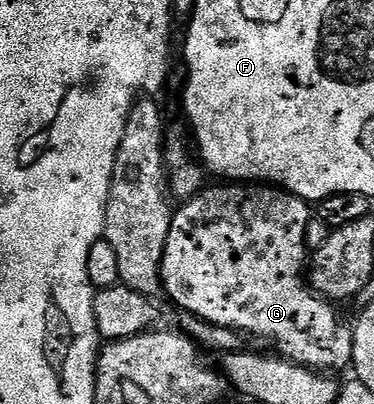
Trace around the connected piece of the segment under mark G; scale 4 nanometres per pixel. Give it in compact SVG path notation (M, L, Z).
M228 182L223 185L225 188L205 187L200 195L193 196L181 203L175 209L172 218L172 229L166 238L166 250L162 258L162 270L160 278L163 291L168 291L173 302L180 308L185 308L185 313L199 316L208 324L217 324L223 328L234 328L241 334L253 332L256 336L261 336L264 340L276 340L275 351L285 360L292 360L295 364L301 364L303 368L315 368L325 374L336 374L339 368L348 368L352 363L352 334L354 331L351 323L340 320L336 313L337 305L333 301L313 292L307 279L306 269L310 264L310 249L306 242L306 226L314 219L314 212L310 209L309 201L301 196L296 196L293 192L286 192L283 188L275 186L265 186L260 182Z

